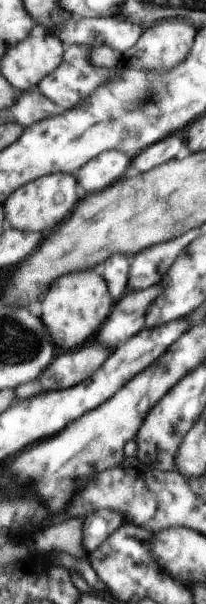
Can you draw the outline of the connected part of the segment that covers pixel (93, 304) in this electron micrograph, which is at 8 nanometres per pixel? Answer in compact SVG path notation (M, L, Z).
M73 272L57 278L57 282L47 288L45 298L41 300L41 318L45 318L45 326L54 345L71 351L98 332L97 328L108 318L109 308L111 298L105 282L93 272Z

